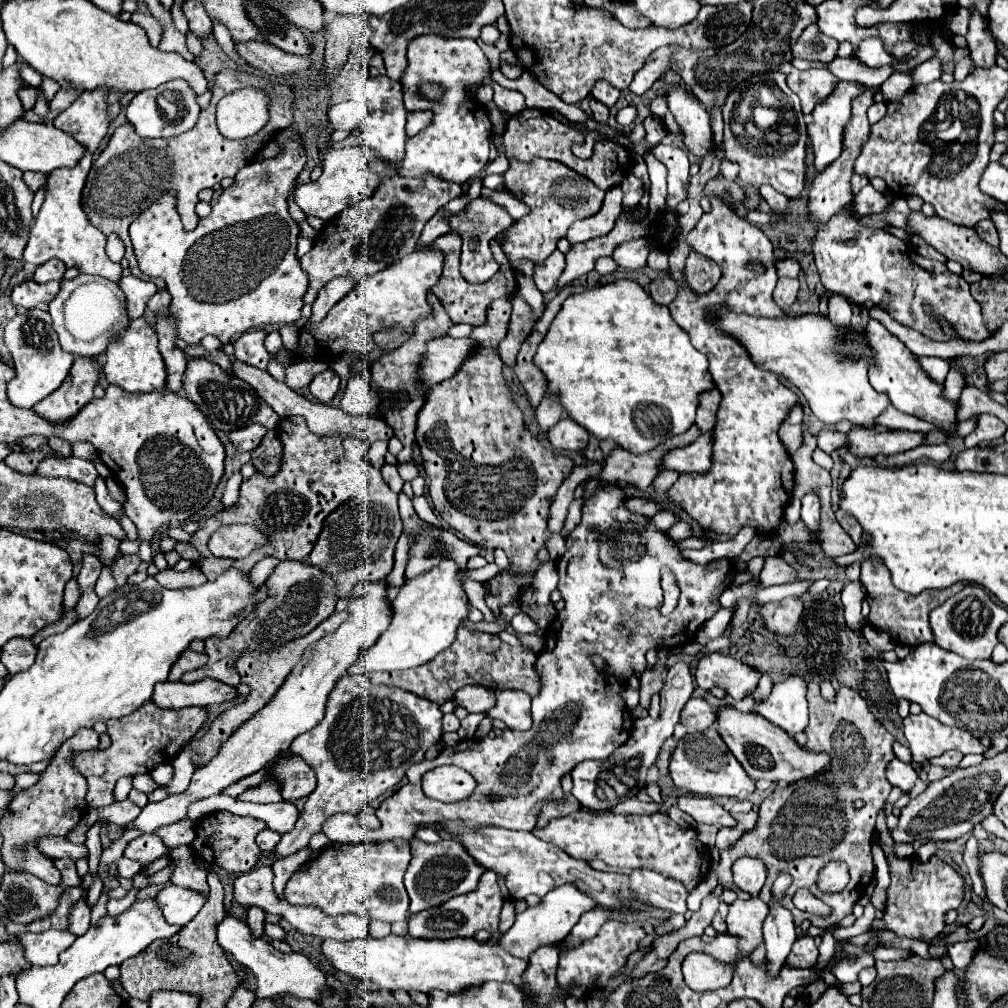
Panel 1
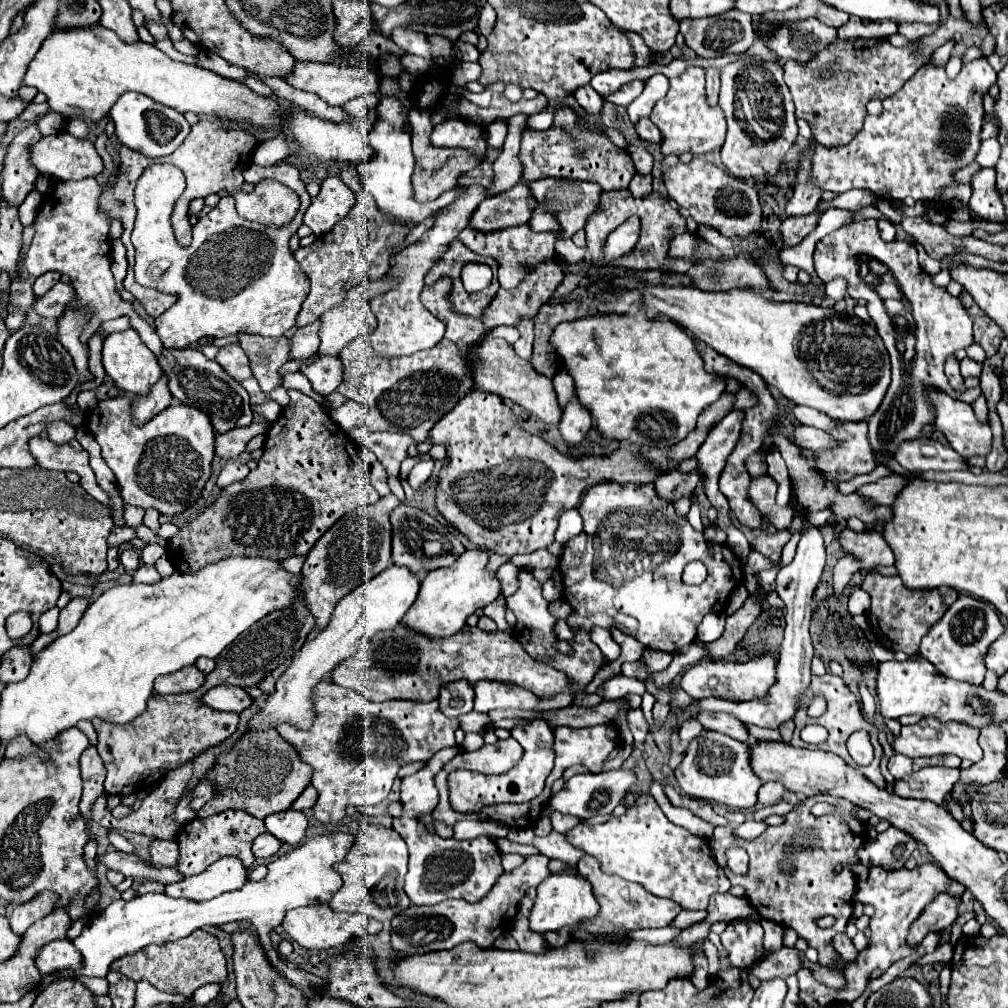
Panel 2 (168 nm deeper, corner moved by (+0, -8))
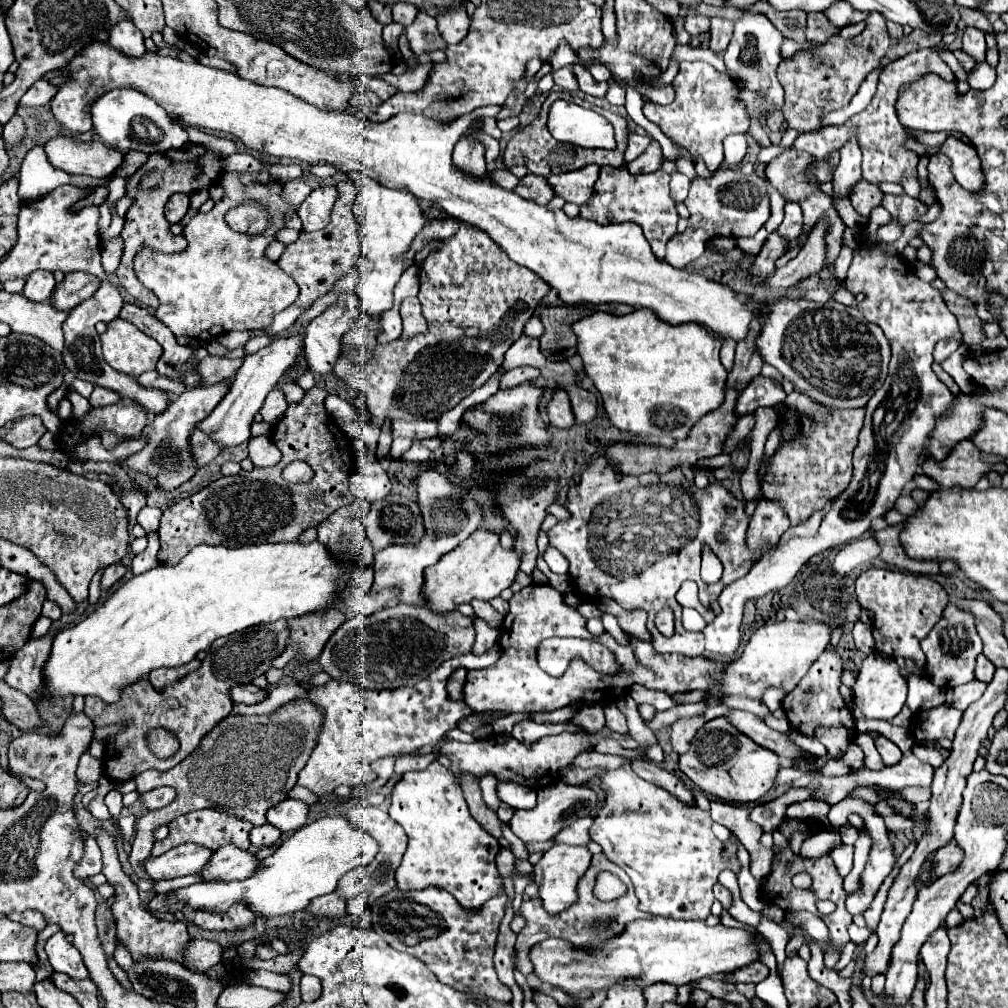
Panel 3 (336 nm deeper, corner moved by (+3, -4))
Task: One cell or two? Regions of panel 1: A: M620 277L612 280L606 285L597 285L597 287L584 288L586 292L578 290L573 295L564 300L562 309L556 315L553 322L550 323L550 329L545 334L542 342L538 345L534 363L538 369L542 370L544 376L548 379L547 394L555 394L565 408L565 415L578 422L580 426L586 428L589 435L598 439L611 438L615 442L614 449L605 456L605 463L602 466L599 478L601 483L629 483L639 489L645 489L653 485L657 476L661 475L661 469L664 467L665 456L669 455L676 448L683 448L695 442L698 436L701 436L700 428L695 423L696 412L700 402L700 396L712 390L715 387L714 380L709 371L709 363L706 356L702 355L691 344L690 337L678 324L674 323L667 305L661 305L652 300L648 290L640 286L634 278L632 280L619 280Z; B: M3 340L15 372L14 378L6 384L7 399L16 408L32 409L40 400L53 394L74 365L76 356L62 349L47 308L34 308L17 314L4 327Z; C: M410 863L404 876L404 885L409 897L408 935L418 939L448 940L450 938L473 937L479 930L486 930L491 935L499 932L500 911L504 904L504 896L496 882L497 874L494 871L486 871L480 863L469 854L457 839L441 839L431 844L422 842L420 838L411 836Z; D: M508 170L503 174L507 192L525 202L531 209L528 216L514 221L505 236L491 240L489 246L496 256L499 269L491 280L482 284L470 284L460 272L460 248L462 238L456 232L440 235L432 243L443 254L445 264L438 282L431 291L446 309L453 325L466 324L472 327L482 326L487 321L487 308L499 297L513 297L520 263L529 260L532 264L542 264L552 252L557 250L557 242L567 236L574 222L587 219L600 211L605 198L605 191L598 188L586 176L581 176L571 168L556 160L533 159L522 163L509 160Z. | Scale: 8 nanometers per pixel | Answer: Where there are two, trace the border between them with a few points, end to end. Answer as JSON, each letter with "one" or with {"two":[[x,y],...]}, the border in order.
{"A":{"two":[[695,423],[641,453],[634,453],[621,444],[616,445]]},"B":"one","C":{"two":[[485,870],[473,890],[454,895],[433,907],[409,913]]},"D":{"two":[[497,239],[497,243],[503,251],[511,270],[516,275]]}}

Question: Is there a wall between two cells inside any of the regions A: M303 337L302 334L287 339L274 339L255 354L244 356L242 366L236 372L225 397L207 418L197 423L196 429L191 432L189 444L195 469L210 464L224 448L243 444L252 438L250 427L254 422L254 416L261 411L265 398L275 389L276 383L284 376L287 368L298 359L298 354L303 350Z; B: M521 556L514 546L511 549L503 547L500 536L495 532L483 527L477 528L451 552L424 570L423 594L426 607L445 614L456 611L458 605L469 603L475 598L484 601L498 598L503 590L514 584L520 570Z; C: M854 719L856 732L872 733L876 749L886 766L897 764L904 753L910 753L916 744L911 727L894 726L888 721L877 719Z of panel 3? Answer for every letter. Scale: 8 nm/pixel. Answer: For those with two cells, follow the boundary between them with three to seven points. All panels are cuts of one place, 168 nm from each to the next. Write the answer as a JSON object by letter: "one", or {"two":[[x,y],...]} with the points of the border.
{"A":{"two":[[196,429],[204,431],[223,448]]},"B":"one","C":{"two":[[873,735],[877,733],[884,735],[903,753]]}}

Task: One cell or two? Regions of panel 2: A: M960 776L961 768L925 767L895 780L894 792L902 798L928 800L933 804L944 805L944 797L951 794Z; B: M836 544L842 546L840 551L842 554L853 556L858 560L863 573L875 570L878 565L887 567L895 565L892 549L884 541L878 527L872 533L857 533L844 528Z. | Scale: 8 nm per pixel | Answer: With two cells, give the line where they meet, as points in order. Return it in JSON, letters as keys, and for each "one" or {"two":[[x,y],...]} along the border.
{"A":"one","B":"one"}

